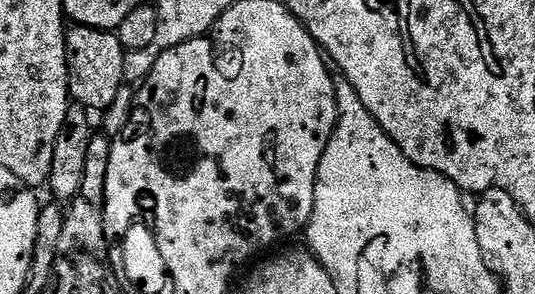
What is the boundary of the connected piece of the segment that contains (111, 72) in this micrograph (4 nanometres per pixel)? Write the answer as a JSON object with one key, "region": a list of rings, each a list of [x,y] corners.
{"region":[[[73,24],[64,38],[68,52],[68,95],[85,110],[107,110],[113,103],[119,89],[125,84],[124,58],[126,51],[120,40],[111,32],[91,29],[85,25]]]}

